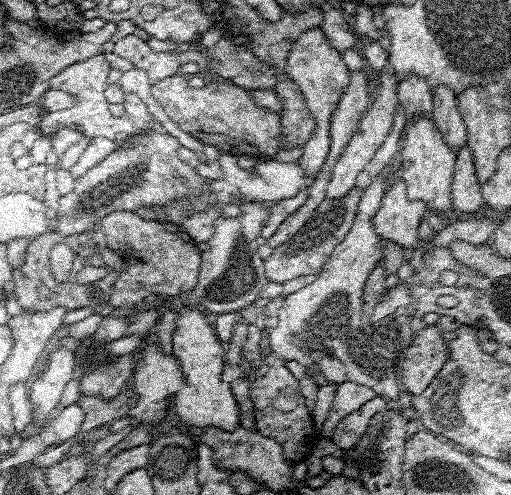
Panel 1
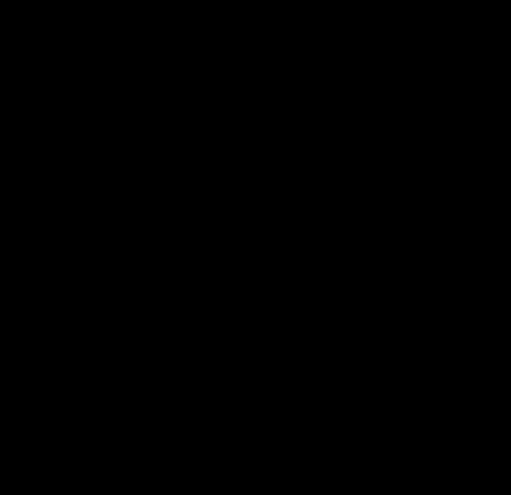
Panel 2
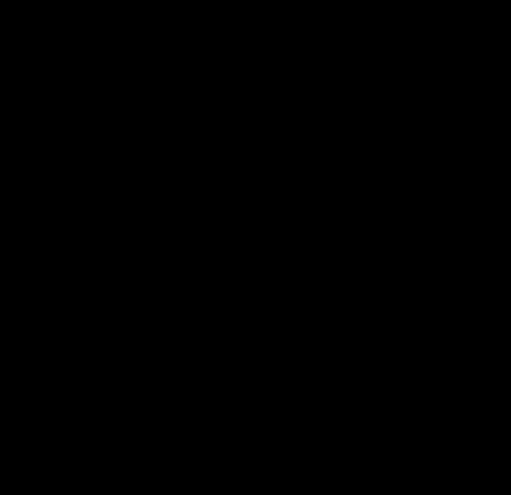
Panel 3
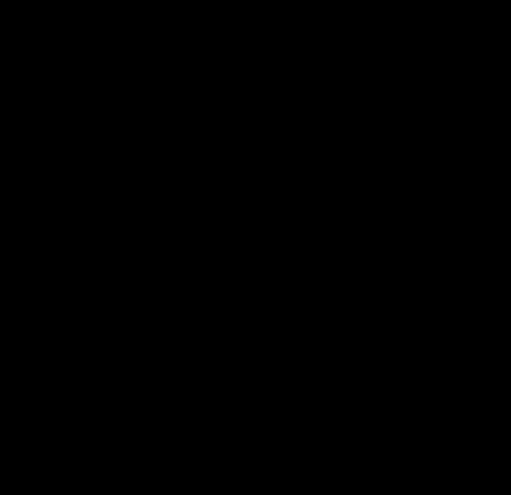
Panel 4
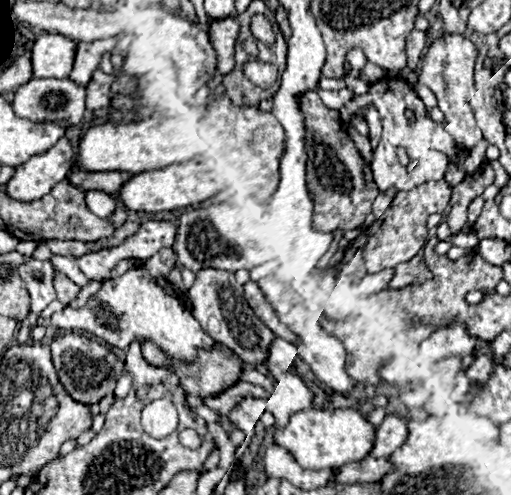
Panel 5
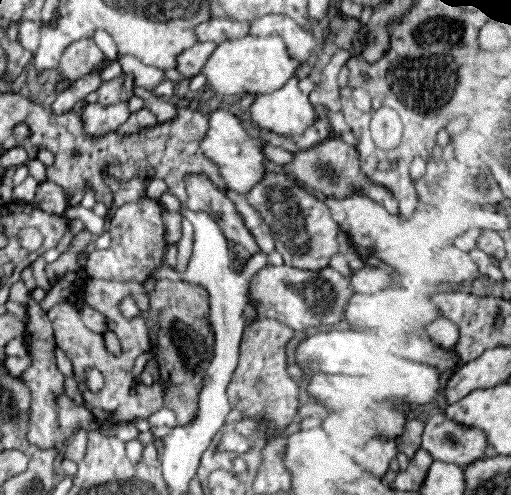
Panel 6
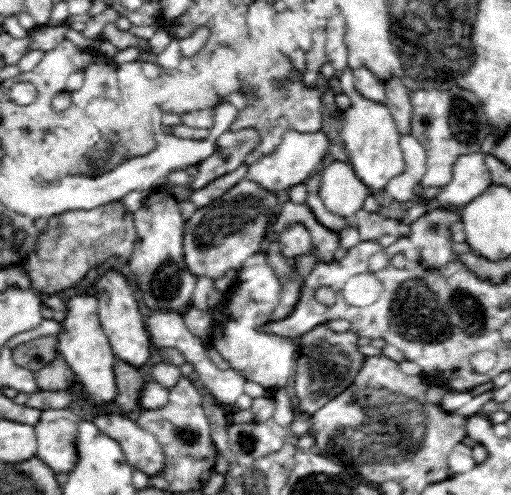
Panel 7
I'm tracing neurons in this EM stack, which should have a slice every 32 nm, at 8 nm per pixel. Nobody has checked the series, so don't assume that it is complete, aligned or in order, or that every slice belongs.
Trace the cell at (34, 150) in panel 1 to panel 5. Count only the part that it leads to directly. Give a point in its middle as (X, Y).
(355, 85)

